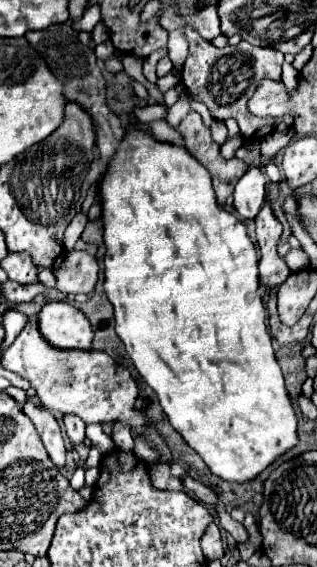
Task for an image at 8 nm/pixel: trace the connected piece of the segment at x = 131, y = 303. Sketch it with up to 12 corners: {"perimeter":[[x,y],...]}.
{"perimeter":[[137,120],[115,332],[213,474],[297,444],[247,228]]}

